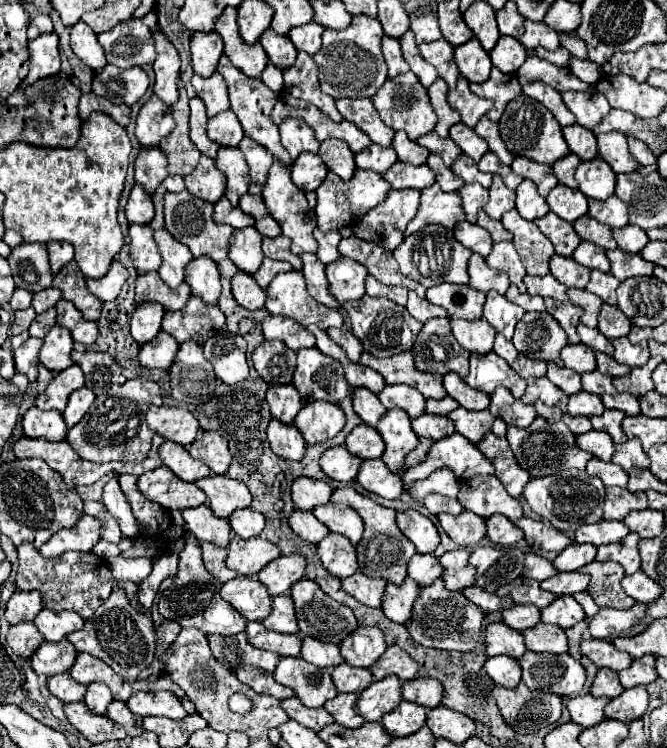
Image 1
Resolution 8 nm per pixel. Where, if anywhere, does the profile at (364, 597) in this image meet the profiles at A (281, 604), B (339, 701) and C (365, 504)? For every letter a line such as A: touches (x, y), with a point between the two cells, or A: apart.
A: apart
B: apart
C: touches (372, 576)

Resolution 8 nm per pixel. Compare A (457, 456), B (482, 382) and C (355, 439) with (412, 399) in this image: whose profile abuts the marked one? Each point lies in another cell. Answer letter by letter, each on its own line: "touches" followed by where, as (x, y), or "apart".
A: apart
B: apart
C: apart

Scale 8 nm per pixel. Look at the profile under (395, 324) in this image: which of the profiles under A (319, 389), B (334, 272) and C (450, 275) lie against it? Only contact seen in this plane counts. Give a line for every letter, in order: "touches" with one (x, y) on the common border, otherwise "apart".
A: apart
B: touches (352, 300)
C: apart

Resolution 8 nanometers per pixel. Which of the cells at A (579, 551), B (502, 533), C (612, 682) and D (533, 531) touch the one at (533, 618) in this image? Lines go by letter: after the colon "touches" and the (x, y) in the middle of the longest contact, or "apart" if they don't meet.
A: apart
B: apart
C: apart
D: apart

